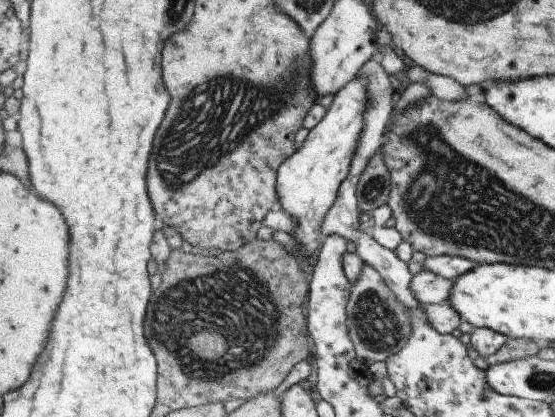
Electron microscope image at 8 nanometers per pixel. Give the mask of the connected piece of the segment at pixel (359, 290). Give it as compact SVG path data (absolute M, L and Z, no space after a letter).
M368 263L364 265L360 279L352 286L352 295L348 303L348 327L350 337L356 345L358 361L366 366L380 361L386 363L392 356L400 353L412 337L412 319L408 305L400 301L400 297L392 291L382 275Z

